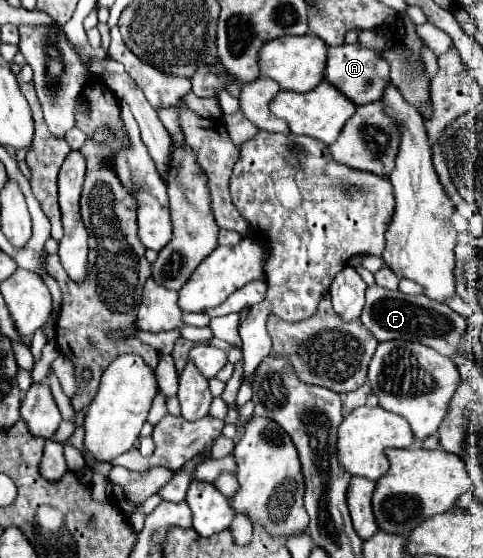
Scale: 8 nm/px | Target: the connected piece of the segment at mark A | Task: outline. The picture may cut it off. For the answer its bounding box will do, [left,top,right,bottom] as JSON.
[323,44,389,106]

